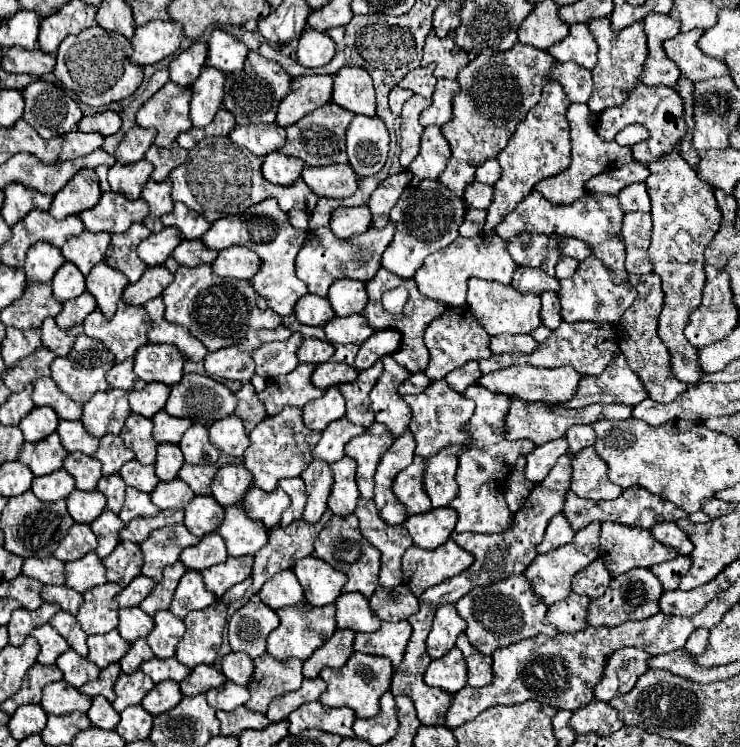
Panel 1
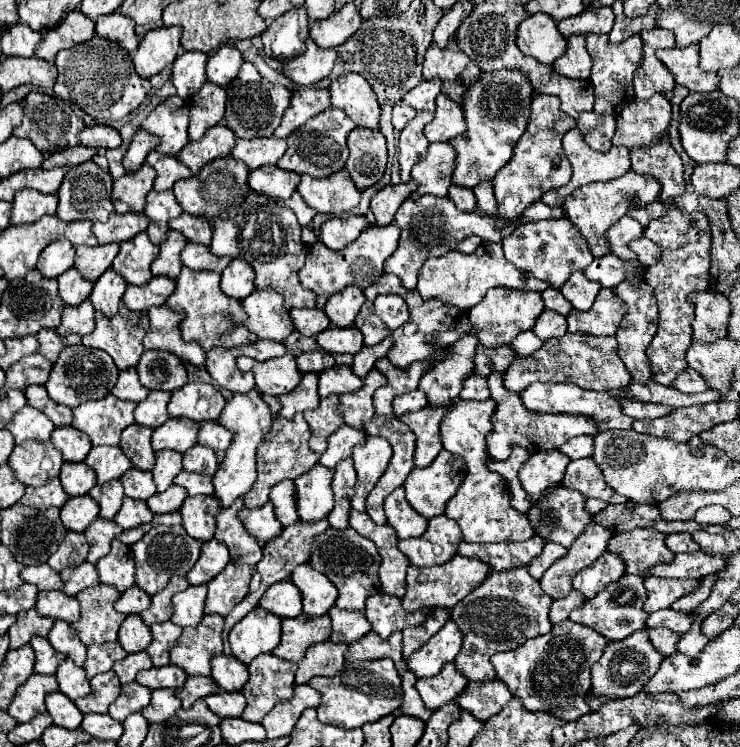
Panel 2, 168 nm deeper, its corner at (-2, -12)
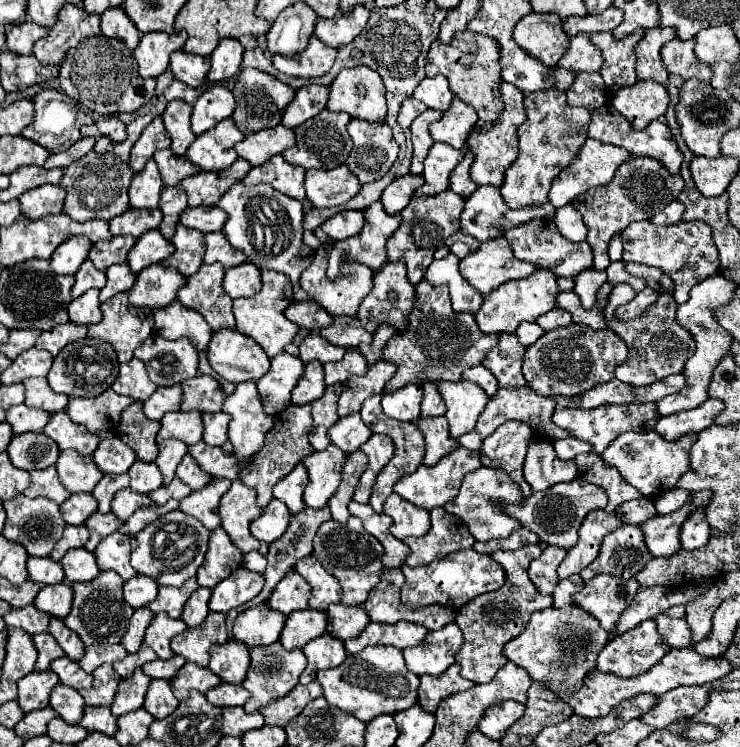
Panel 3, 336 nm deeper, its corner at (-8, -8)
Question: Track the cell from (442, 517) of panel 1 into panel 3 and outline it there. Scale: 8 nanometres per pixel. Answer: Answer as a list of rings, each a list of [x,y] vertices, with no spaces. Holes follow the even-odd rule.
[[[444,508],[430,510],[430,518],[432,528],[428,530],[426,536],[404,540],[404,544],[410,548],[406,564],[412,568],[430,564],[432,560],[444,558],[450,552],[472,548],[472,544],[476,542],[468,532],[466,524],[460,518],[444,512]]]

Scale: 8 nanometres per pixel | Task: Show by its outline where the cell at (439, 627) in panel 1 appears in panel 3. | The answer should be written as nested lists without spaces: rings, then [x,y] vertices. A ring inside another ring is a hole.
[[[450,622],[440,630],[428,632],[418,646],[404,648],[402,654],[408,670],[414,674],[438,676],[454,662],[454,654],[460,650],[462,642],[464,638],[458,624]]]

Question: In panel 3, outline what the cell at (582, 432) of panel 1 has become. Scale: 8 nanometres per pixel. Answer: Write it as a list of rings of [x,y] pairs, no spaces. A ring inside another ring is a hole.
[[[574,436],[556,440],[556,442],[552,442],[552,444],[554,444],[554,450],[556,450],[556,454],[560,456],[560,460],[574,460],[578,454],[592,452],[592,446],[584,444],[582,440],[574,440]]]

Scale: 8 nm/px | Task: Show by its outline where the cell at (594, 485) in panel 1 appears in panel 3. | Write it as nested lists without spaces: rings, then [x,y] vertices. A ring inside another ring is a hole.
[[[594,452],[590,454],[580,454],[574,458],[576,466],[578,466],[578,478],[588,480],[590,484],[602,486],[606,490],[608,496],[608,504],[604,508],[606,512],[613,512],[624,502],[628,500],[636,500],[642,498],[642,494],[632,488],[616,468],[608,466],[600,456],[596,456]]]

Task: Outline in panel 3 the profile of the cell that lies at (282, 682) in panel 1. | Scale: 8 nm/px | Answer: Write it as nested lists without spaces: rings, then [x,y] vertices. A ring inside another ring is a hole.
[[[280,642],[252,648],[250,650],[250,668],[246,672],[246,680],[242,682],[242,686],[250,692],[250,698],[244,704],[244,710],[256,712],[256,710],[260,710],[260,706],[286,696],[298,684],[298,678],[304,672],[304,668],[306,668],[306,656],[300,648],[284,650],[284,646]]]

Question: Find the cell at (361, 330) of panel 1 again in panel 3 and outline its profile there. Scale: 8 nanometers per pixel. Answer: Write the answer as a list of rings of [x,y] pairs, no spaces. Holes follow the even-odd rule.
[[[334,316],[332,324],[320,332],[328,342],[344,348],[356,348],[360,344],[372,344],[372,334],[352,316]]]

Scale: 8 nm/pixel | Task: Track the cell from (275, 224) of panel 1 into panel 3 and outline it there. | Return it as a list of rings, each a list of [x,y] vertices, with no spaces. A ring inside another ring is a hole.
[[[240,182],[230,188],[218,206],[230,216],[222,230],[228,242],[236,250],[242,250],[258,268],[270,268],[286,274],[294,286],[294,300],[308,300],[308,294],[298,284],[300,274],[308,268],[314,256],[314,252],[302,242],[302,202],[274,190],[270,184],[244,186]]]

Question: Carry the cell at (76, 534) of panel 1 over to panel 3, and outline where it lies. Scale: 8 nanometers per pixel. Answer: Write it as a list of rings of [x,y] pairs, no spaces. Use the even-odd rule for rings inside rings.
[[[82,524],[82,526],[66,526],[64,528],[64,534],[62,534],[62,538],[56,542],[56,548],[52,550],[52,554],[50,554],[50,558],[52,560],[56,560],[56,562],[60,562],[62,560],[62,556],[70,550],[70,548],[82,548],[84,544],[86,544],[86,540],[88,540],[88,528]]]

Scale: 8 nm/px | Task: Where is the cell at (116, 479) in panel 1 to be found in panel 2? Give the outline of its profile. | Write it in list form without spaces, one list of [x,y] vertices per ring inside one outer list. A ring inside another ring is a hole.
[[[112,480],[108,484],[98,484],[88,492],[98,504],[100,504],[100,516],[106,520],[114,520],[118,510],[122,508],[124,500],[124,488],[120,480]]]

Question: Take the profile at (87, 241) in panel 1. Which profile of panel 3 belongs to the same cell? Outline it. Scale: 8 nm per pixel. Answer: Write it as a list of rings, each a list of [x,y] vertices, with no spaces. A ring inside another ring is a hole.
[[[112,236],[110,240],[98,240],[90,250],[90,260],[96,264],[96,268],[106,270],[112,264],[126,262],[126,256],[134,244],[134,236]]]

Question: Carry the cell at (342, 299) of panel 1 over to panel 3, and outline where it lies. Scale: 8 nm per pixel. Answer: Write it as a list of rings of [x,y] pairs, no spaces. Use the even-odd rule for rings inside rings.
[[[322,242],[320,248],[316,250],[316,254],[314,254],[312,264],[302,272],[300,286],[306,290],[306,294],[312,300],[316,300],[320,306],[324,306],[332,316],[336,316],[336,314],[356,316],[358,314],[358,306],[362,304],[364,296],[372,288],[372,276],[374,276],[374,272],[368,266],[358,264],[358,262],[352,262],[352,260],[346,260],[346,258],[340,262],[340,274],[334,280],[330,280],[326,276],[326,268],[328,268],[328,254],[326,254],[324,242]]]

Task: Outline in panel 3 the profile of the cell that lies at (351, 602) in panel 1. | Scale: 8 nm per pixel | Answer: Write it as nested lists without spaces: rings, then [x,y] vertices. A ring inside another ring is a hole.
[[[332,604],[328,610],[328,634],[340,640],[356,638],[368,624],[370,616],[362,606],[346,606],[346,604]]]

